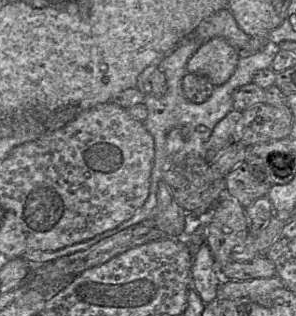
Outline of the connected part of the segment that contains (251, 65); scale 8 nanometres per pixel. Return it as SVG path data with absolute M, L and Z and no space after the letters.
M186 36L172 52L157 64L166 77L167 90L165 94L161 97L154 97L152 95L145 95L144 97L143 104L148 110L148 117L143 121L143 124L154 138L155 154L150 192L143 207L133 217L114 229L105 231L91 239L55 251L34 250L26 252L23 258L31 265L44 264L59 257L86 250L99 241L153 216L159 206L157 197L158 184L162 180L165 163L179 163L189 157L202 157L204 159L206 157L205 142L209 139L215 125L233 109L233 92L241 86L252 83L253 76L259 70L270 68L273 62L273 50L271 49L263 49L249 54L241 53L236 69L231 77L225 83L215 86L211 95L204 102L193 103L184 95L182 79L188 73L186 71L188 60L201 44L202 42L200 41L191 41L191 36Z

